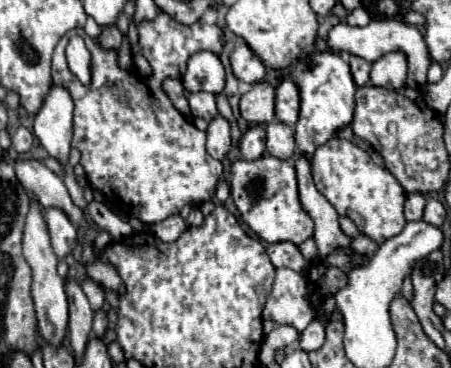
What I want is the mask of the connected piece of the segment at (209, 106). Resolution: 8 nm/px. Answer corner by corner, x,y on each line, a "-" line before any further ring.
196,92
196,94
190,94
188,102
190,102
190,108
192,108
194,116
200,116
200,118
204,118
208,122
210,122
210,116
218,116
214,94

